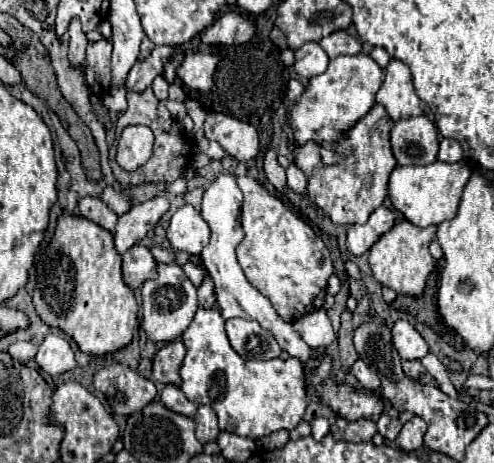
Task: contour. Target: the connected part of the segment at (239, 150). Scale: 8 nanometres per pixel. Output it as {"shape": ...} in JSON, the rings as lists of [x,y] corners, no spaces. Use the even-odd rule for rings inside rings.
{"shape":[[[209,112],[205,118],[205,136],[221,144],[221,148],[233,158],[247,162],[259,154],[259,134],[257,130],[221,112]]]}

